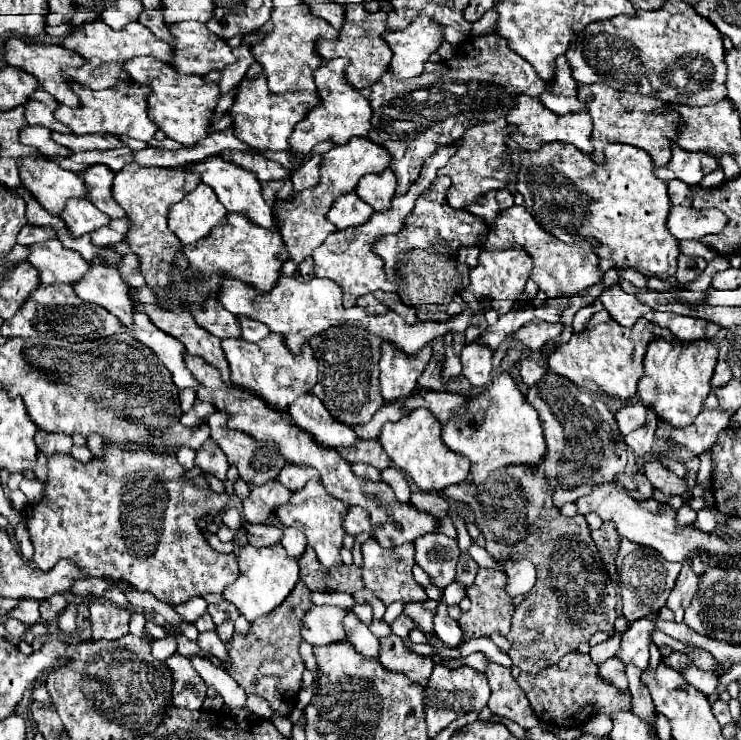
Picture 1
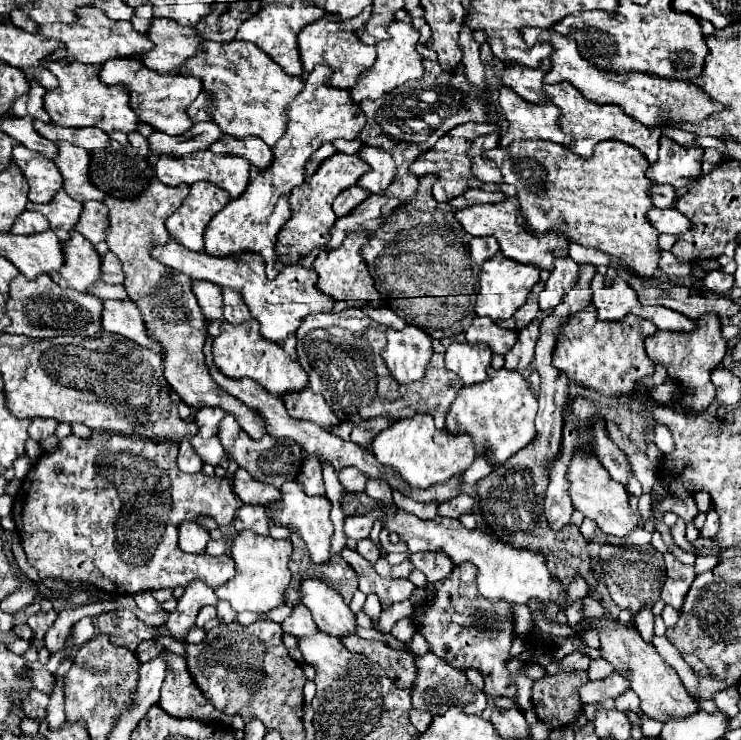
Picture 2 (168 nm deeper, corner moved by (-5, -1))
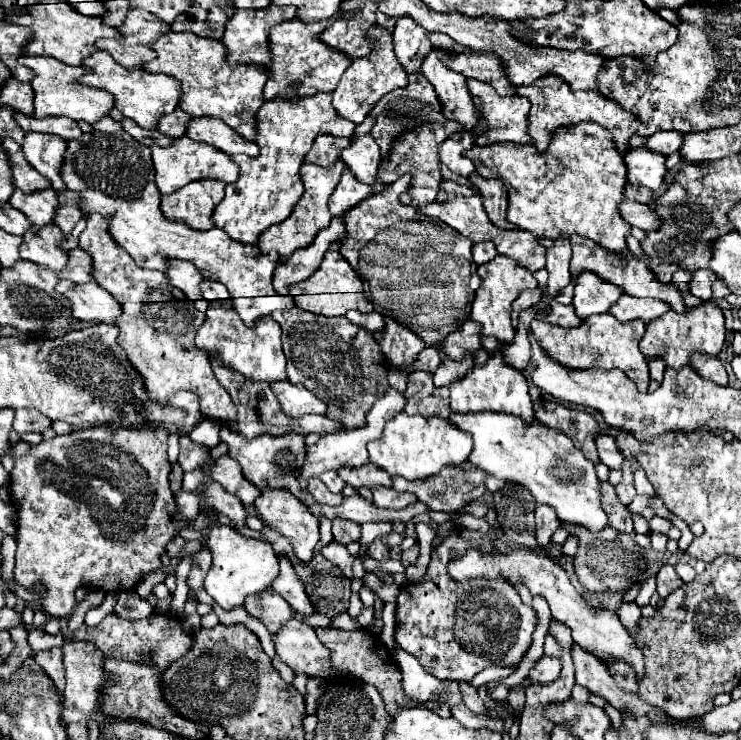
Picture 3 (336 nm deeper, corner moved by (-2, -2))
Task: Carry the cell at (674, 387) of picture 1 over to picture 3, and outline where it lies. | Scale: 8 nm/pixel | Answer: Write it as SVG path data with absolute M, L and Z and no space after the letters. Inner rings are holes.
M703 302L697 308L689 308L685 314L669 310L667 316L649 322L641 338L641 352L647 358L663 358L669 368L683 368L683 366L691 366L691 356L695 352L707 356L719 356L723 344L725 344L723 312L717 304Z

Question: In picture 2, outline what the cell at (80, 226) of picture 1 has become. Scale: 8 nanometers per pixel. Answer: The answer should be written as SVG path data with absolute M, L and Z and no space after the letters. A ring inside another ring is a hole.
M58 191L58 195L54 195L54 199L46 205L38 205L38 203L26 203L28 211L38 211L42 213L48 223L50 223L50 231L54 231L58 235L60 241L68 239L68 233L74 229L80 213L82 213L82 203L70 199L66 195L66 191Z

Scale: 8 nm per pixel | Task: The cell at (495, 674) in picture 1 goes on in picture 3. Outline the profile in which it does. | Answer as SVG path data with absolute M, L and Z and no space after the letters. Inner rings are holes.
M457 528L435 546L425 580L421 584L403 584L403 592L397 600L397 644L441 680L469 682L491 664L517 664L531 646L531 634L537 624L535 610L521 602L511 584L503 584L501 580L459 584L447 576L447 560L463 554L469 546L483 552L498 552L487 536Z

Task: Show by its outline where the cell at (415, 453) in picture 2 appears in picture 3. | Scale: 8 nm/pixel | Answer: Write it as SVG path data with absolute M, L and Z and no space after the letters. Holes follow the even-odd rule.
M399 412L393 420L387 422L383 436L367 444L367 450L369 450L369 460L375 466L383 468L391 476L399 474L415 482L415 480L425 480L429 476L435 476L447 466L467 462L473 450L473 438L471 434L459 430L449 420L425 420L419 414L409 416L405 412Z

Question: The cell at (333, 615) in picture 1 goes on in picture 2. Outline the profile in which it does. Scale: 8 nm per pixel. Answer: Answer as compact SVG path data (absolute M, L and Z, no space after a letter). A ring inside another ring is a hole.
M296 605L292 613L282 621L284 633L290 633L294 637L304 637L304 635L314 635L318 627L312 621L310 611L304 605Z

